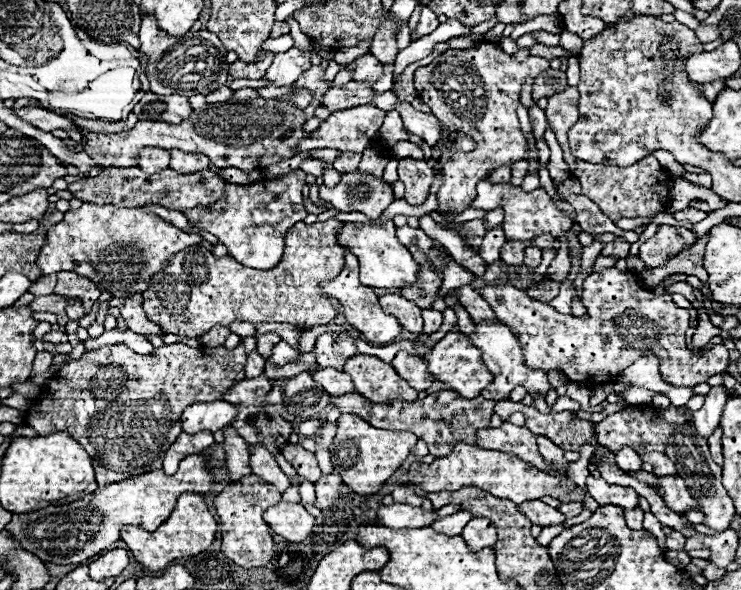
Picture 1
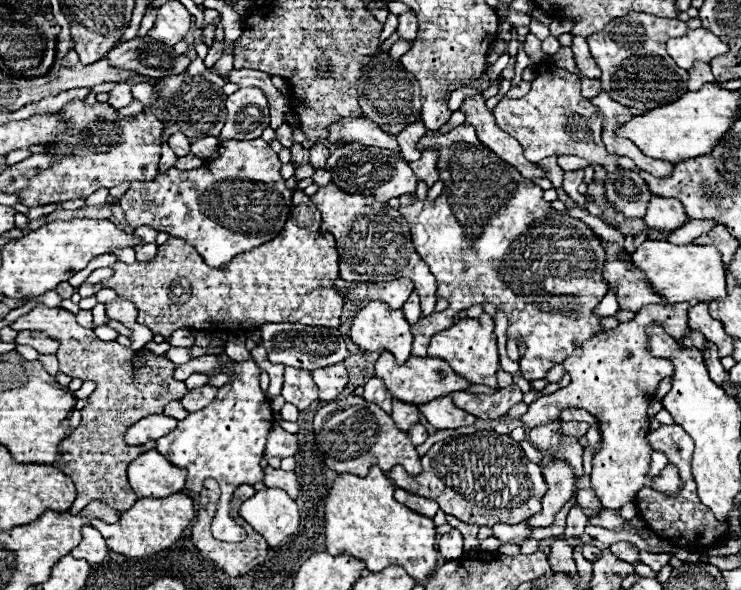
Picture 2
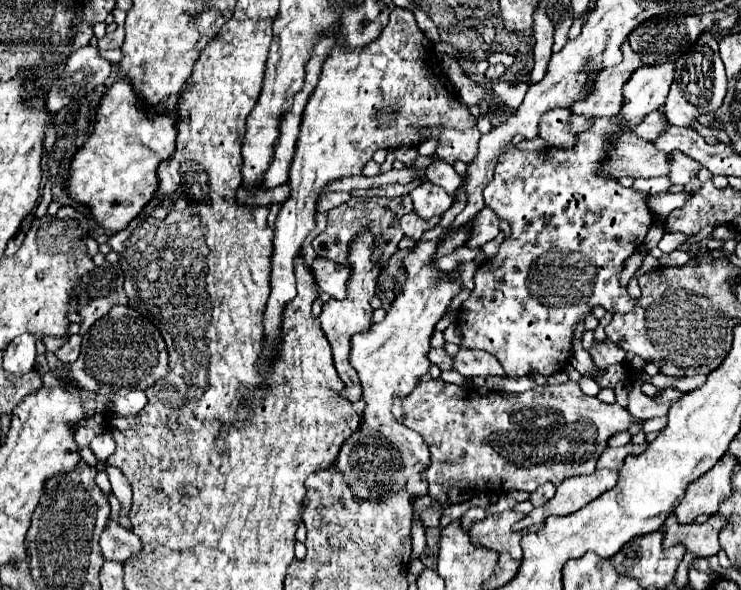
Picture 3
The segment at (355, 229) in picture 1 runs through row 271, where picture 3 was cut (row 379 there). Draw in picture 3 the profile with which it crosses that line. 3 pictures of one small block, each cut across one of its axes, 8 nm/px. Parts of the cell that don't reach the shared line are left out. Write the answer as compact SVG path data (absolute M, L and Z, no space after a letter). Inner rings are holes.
M456 198L454 206L442 214L440 224L426 230L416 248L404 258L408 280L392 302L386 318L380 324L372 324L368 332L354 334L350 340L350 364L362 382L362 400L366 406L360 428L340 448L336 468L346 478L358 500L384 500L388 494L396 494L400 490L408 492L412 498L428 492L424 476L426 466L430 464L428 446L418 432L402 426L392 416L392 404L396 394L408 396L416 388L418 378L428 374L430 362L426 358L426 350L430 348L430 336L436 322L446 314L452 296L460 292L460 286L448 282L430 260L438 240L450 232L450 222L458 210L462 210L462 198Z

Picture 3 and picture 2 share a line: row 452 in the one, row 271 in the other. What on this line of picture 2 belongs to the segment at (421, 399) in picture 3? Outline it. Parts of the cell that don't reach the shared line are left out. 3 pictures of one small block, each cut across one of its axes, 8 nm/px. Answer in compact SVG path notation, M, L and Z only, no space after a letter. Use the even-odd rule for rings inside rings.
M460 124L448 134L424 136L418 144L420 150L434 148L438 150L438 172L444 182L444 192L433 201L419 201L417 210L410 210L410 234L412 244L420 258L430 266L430 272L436 276L438 298L446 298L450 306L450 320L418 320L411 325L414 334L412 356L426 356L428 342L434 334L450 328L454 324L454 314L468 310L474 304L492 302L502 308L510 320L508 338L516 340L522 336L526 340L526 354L520 360L520 370L526 380L542 380L556 366L562 364L582 342L590 340L594 334L604 332L598 324L598 316L592 314L592 308L608 292L608 284L602 282L604 268L604 250L594 236L594 232L580 220L566 216L560 210L552 210L550 202L542 198L542 188L532 180L524 180L510 164L498 160L494 152L480 144L476 132L468 124ZM526 308L538 310L538 314L518 314Z

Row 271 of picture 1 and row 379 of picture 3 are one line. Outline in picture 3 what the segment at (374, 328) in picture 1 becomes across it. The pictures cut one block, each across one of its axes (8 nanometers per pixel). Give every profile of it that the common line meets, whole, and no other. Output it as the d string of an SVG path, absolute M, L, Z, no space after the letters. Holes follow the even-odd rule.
M362 228L354 240L350 242L350 250L348 250L348 268L350 268L350 280L348 280L348 288L346 288L346 298L344 300L326 300L322 306L322 314L320 314L320 324L322 330L332 346L332 354L334 354L334 366L338 370L338 376L342 378L342 382L346 384L346 390L342 392L342 396L350 402L358 402L360 400L360 380L356 370L350 366L348 362L348 354L350 354L350 336L356 332L368 332L372 326L372 306L370 300L376 294L376 278L380 274L380 264L372 262L372 252L374 252L374 232L370 232L368 228Z

